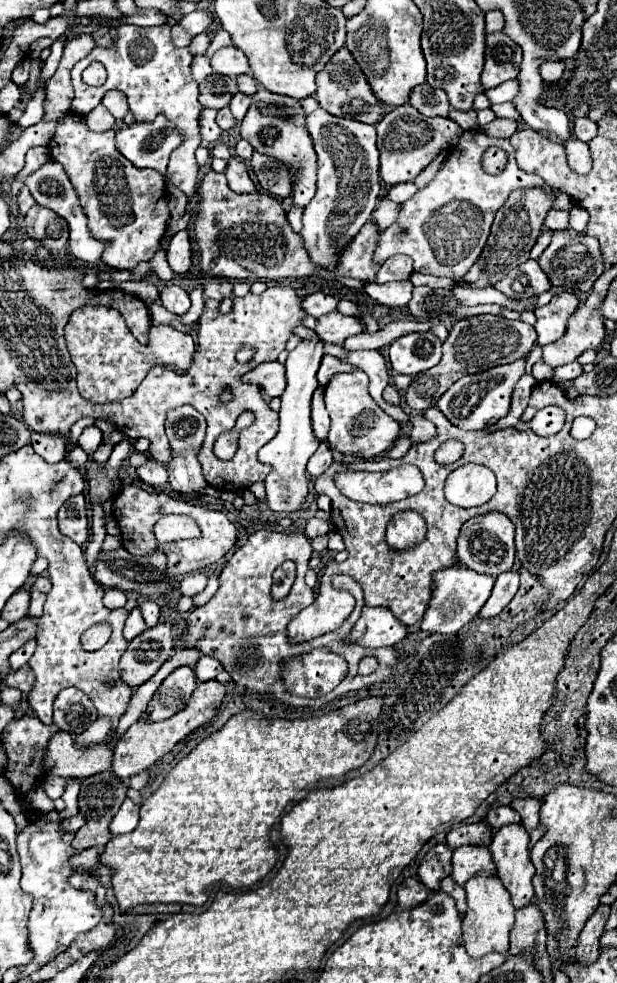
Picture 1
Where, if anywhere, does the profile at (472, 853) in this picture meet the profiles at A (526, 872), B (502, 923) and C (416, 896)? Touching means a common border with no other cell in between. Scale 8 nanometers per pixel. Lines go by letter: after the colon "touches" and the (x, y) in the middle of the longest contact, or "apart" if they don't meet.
A: touches (492, 860)
B: touches (479, 874)
C: apart

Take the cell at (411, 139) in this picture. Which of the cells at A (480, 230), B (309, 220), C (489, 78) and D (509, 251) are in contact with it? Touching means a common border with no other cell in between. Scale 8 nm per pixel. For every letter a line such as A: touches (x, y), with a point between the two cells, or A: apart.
A: touches (455, 143)
B: touches (378, 154)
C: apart
D: apart

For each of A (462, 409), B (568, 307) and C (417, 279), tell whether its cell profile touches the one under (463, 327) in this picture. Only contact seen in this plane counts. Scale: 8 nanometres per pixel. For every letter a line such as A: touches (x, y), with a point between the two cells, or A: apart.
A: touches (476, 373)
B: touches (536, 333)
C: apart

